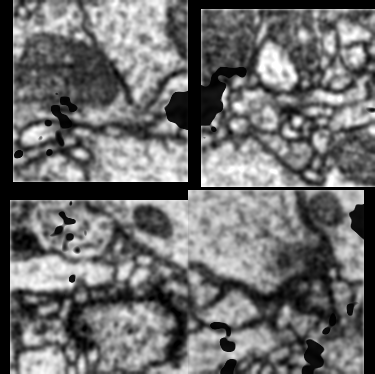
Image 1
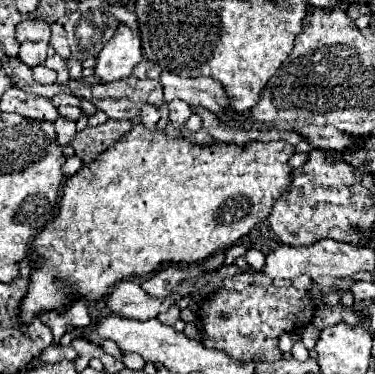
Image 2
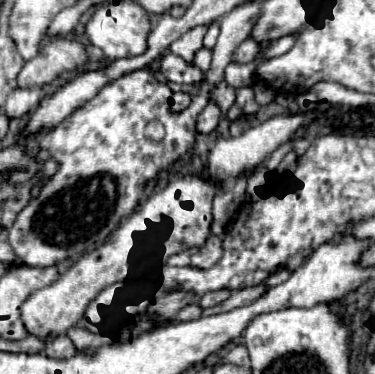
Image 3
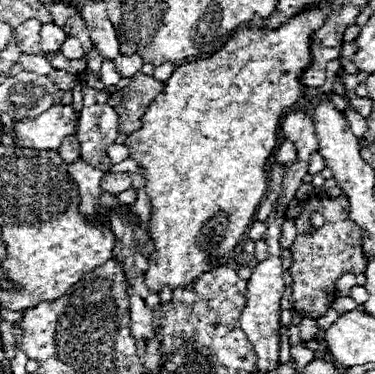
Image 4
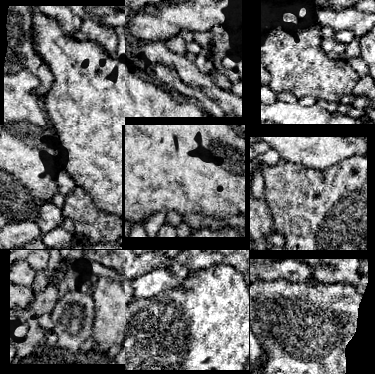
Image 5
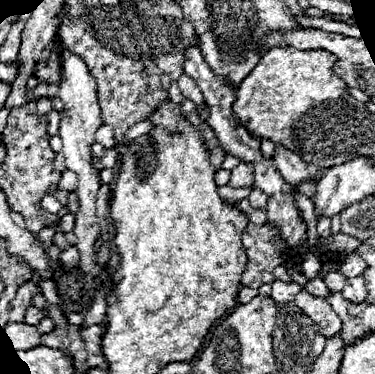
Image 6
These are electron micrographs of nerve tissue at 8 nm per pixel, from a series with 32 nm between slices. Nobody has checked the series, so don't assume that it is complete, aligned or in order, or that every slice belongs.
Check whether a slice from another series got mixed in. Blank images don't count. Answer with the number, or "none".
3

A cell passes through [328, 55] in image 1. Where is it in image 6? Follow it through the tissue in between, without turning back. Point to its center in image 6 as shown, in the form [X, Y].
[373, 259]

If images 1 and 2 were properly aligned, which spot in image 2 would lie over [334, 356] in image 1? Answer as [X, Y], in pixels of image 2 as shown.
[22, 354]

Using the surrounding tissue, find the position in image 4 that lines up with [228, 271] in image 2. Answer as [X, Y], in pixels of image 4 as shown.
[273, 225]

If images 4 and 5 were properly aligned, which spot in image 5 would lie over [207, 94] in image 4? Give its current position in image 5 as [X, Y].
[97, 150]

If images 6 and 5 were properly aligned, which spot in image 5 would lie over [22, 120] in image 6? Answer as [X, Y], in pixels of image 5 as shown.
[346, 81]

